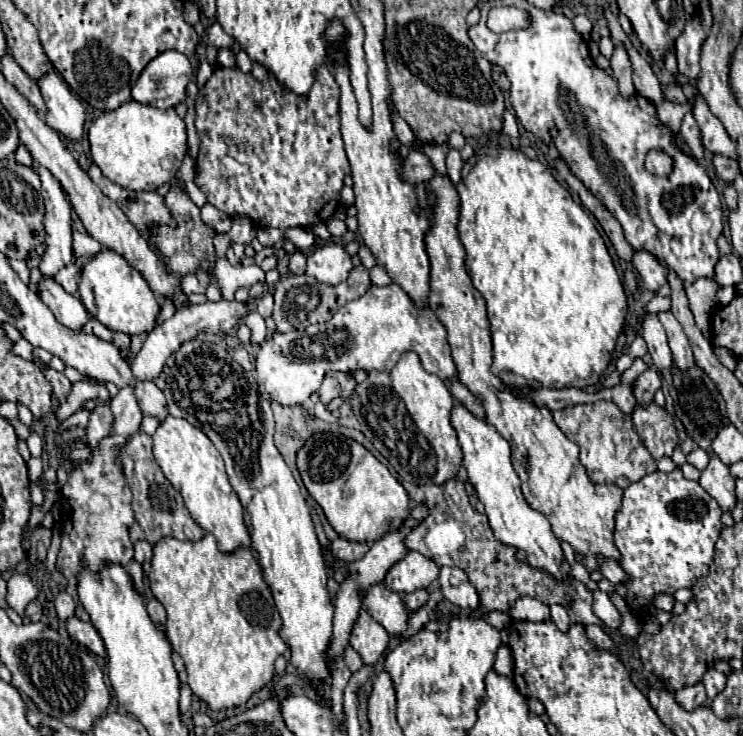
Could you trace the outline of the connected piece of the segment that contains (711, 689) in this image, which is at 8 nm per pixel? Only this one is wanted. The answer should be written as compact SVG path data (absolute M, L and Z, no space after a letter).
M709 668L709 670L705 672L705 676L703 676L703 686L705 686L705 690L707 690L709 700L713 700L719 692L723 692L725 684L727 684L727 676L725 676L723 672L715 670L715 668Z

